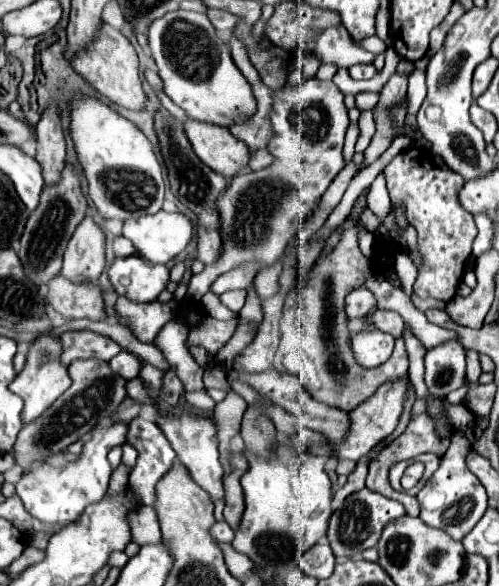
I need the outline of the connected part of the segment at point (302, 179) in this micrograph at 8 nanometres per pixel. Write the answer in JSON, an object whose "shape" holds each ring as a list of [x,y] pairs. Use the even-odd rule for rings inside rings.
{"shape":[[[310,78],[302,88],[278,88],[270,120],[274,134],[268,142],[268,152],[276,160],[258,172],[236,174],[222,196],[218,196],[222,252],[216,262],[192,276],[188,296],[196,302],[224,272],[248,262],[260,262],[264,268],[274,266],[292,236],[312,216],[318,198],[346,166],[342,148],[350,120],[344,94],[338,92],[336,84]]]}

